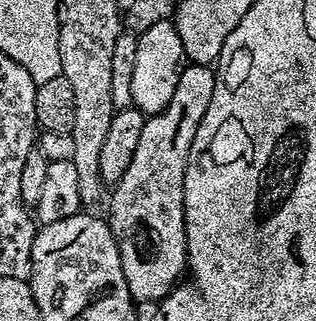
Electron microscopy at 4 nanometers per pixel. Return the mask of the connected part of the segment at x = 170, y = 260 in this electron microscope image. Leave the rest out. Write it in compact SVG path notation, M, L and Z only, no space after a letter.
M185 64L182 79L178 79L178 87L174 87L170 103L166 103L163 111L153 113L145 120L142 136L138 138L138 148L134 150L134 159L130 159L126 175L122 175L120 182L111 190L112 206L109 207L108 213L106 212L106 220L118 243L122 275L126 275L130 295L137 303L163 301L181 280L180 272L185 272L188 252L184 230L184 176L190 147L194 143L194 135L198 135L202 115L206 115L206 107L210 107L210 95L214 95L215 82L216 74L209 66Z

